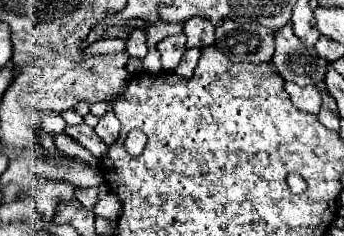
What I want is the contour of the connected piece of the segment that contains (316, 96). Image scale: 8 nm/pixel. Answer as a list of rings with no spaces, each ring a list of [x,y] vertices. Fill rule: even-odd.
[[[286,81],[286,93],[290,95],[290,101],[294,103],[294,107],[298,107],[304,113],[318,115],[320,103],[322,103],[322,87],[320,85],[298,87],[298,85]]]

